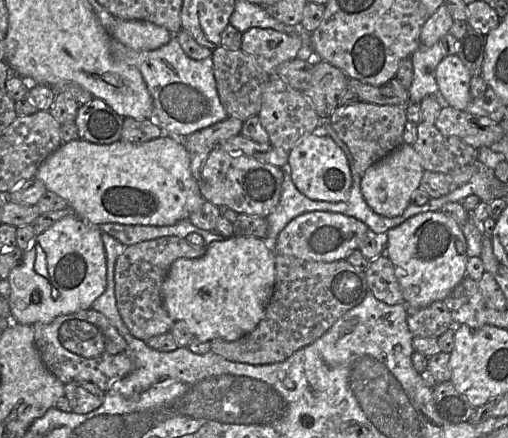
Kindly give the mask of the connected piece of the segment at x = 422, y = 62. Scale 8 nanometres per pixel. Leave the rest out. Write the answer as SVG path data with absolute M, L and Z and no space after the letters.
M438 41L431 47L419 47L409 57L413 65L413 80L408 88L409 102L419 105L428 96L438 96L435 71L445 56L448 55Z

